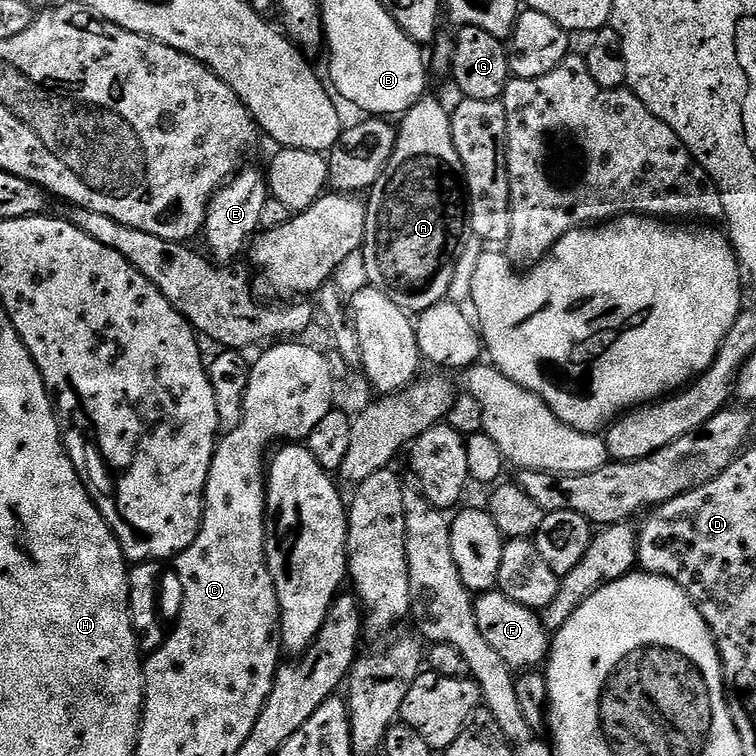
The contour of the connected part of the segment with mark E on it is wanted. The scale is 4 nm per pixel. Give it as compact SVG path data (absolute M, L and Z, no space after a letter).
M247 168L235 173L212 195L212 200L208 203L202 240L208 243L207 255L220 266L239 261L236 259L243 252L245 255L250 241L261 231L262 206L266 206L270 195L268 181L261 169L259 172L256 168Z

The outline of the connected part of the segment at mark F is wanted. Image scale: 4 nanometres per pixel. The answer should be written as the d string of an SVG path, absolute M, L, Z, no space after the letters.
M499 590L479 593L474 601L473 608L478 620L478 629L482 630L484 638L490 642L490 646L502 656L511 669L536 670L547 661L550 651L550 633L544 629L543 619L533 609L514 602L514 598Z

